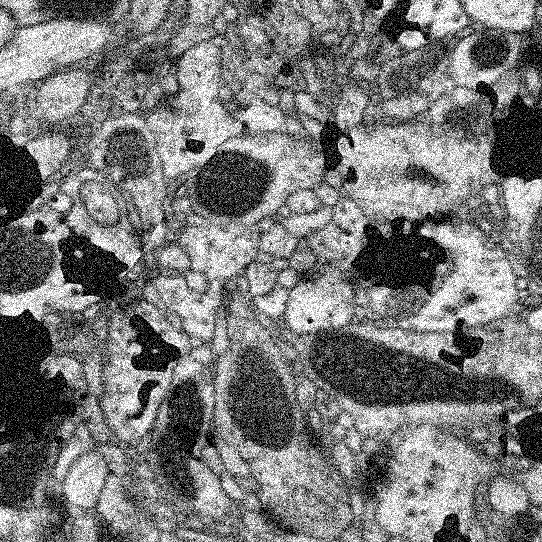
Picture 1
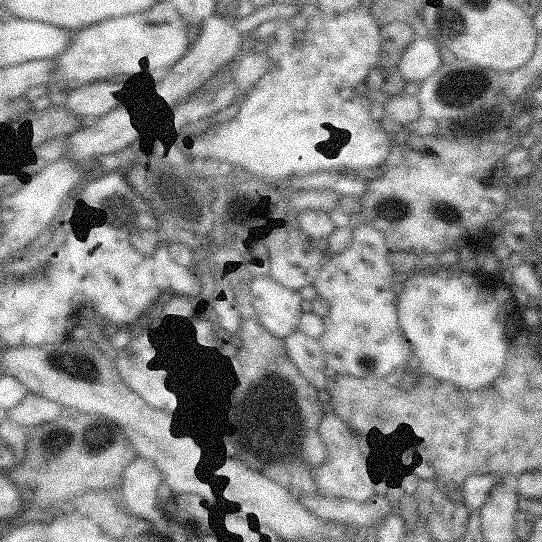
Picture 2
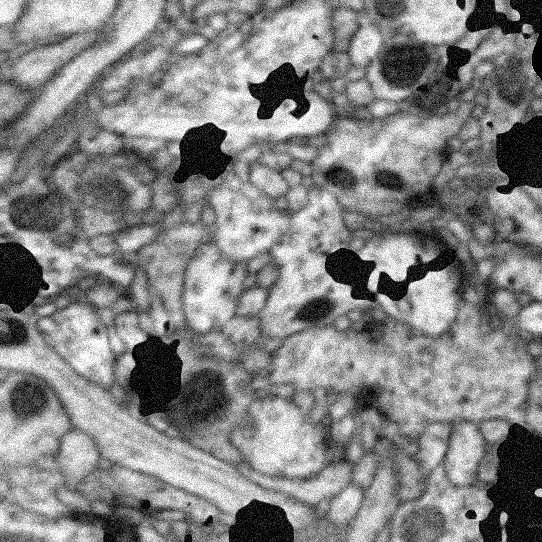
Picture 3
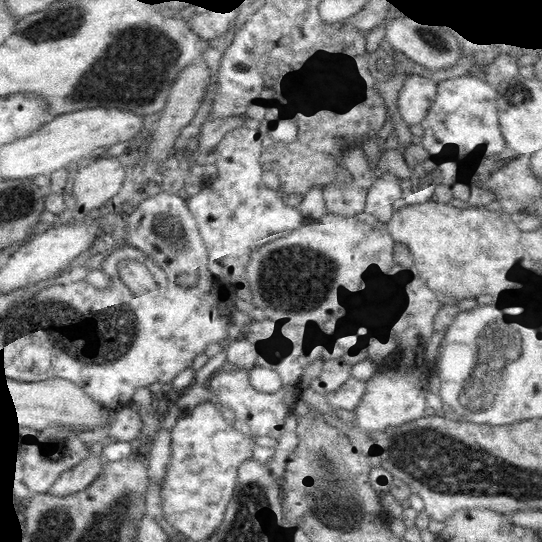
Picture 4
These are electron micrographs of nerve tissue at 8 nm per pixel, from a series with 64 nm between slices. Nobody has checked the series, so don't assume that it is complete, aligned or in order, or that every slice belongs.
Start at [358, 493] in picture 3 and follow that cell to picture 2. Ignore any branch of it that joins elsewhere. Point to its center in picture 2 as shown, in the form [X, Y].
[390, 535]

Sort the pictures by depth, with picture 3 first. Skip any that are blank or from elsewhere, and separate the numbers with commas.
3, 2, 1, 4

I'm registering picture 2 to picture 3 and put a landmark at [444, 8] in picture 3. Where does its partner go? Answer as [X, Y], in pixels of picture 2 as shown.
[506, 35]

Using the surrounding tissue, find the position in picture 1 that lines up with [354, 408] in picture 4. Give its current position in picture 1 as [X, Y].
[280, 315]

